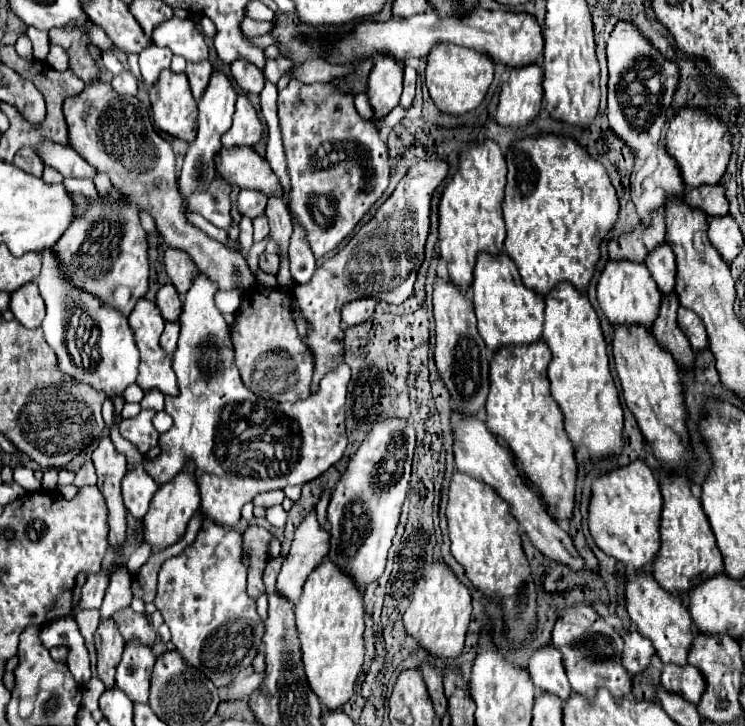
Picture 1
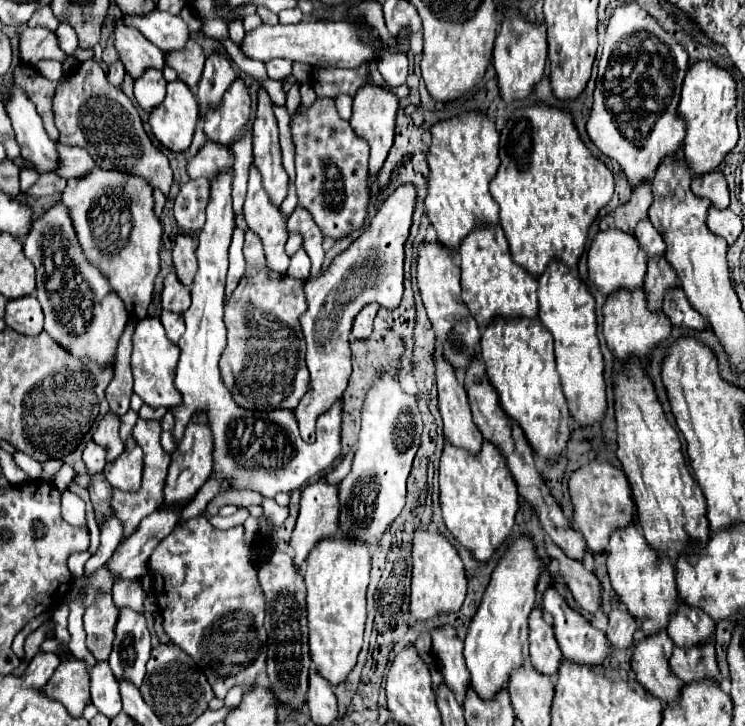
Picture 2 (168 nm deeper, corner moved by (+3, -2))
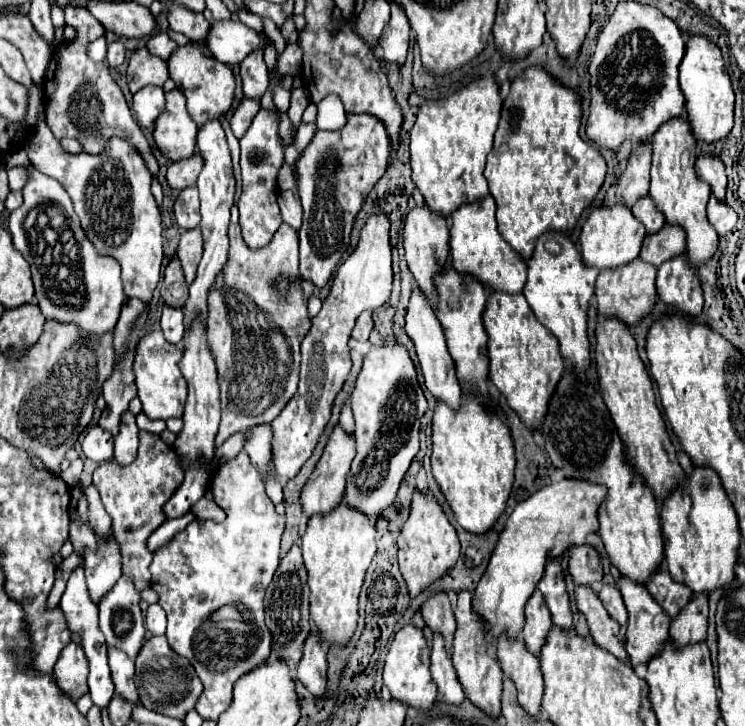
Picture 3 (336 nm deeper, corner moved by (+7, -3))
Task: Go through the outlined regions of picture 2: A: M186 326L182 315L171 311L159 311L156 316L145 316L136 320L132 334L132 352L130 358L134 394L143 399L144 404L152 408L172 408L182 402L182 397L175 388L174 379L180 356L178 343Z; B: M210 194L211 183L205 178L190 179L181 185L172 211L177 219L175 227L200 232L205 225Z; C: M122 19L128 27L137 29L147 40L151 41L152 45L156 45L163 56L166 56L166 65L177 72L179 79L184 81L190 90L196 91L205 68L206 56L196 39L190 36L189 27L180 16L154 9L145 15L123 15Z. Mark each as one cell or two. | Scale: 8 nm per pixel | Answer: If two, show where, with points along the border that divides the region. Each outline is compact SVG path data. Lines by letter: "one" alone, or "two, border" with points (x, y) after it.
A: two, border (158, 314), (165, 335), (175, 344)
B: one
C: two, border (191, 36), (181, 51), (173, 51), (166, 56)

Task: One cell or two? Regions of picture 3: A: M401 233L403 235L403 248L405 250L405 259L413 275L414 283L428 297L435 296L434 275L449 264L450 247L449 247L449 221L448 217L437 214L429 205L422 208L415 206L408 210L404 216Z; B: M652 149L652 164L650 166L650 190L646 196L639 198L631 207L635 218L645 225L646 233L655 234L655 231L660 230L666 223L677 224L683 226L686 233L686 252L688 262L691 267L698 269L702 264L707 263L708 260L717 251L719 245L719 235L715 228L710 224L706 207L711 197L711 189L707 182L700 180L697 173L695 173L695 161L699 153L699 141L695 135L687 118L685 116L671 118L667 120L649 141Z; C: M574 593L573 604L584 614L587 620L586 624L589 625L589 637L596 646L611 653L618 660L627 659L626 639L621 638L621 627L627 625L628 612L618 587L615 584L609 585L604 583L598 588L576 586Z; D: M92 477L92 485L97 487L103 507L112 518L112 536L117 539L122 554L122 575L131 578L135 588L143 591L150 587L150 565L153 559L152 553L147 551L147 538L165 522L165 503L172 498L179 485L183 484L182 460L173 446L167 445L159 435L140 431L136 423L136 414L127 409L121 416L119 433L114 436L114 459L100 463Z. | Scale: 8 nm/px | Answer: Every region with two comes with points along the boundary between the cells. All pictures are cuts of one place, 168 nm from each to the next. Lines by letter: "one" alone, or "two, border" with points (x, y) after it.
A: one
B: two, border (648, 194), (663, 214), (666, 222)
C: two, border (597, 588), (595, 591), (596, 596), (604, 609), (621, 626)
D: two, border (139, 430), (137, 434), (138, 446), (134, 459), (125, 464), (120, 464), (114, 458)

